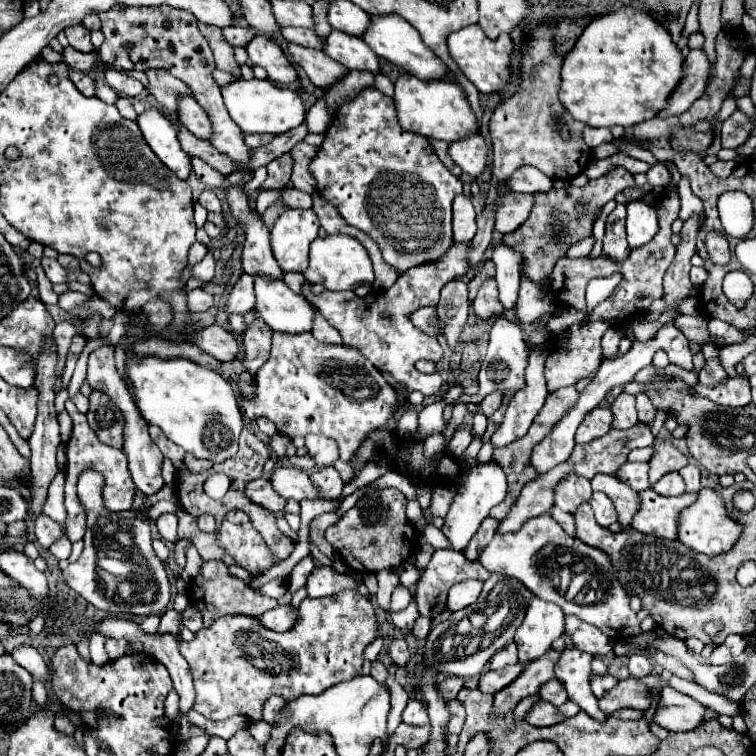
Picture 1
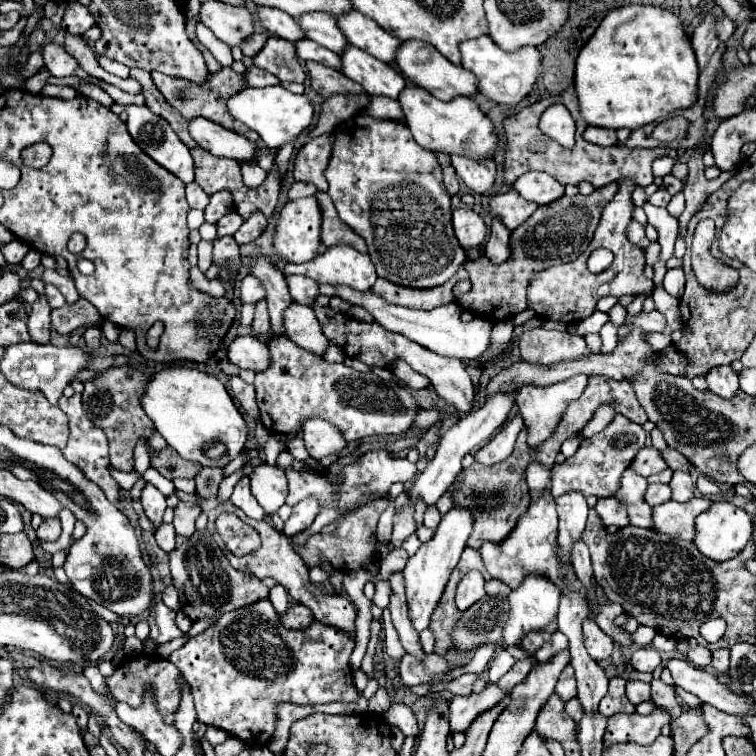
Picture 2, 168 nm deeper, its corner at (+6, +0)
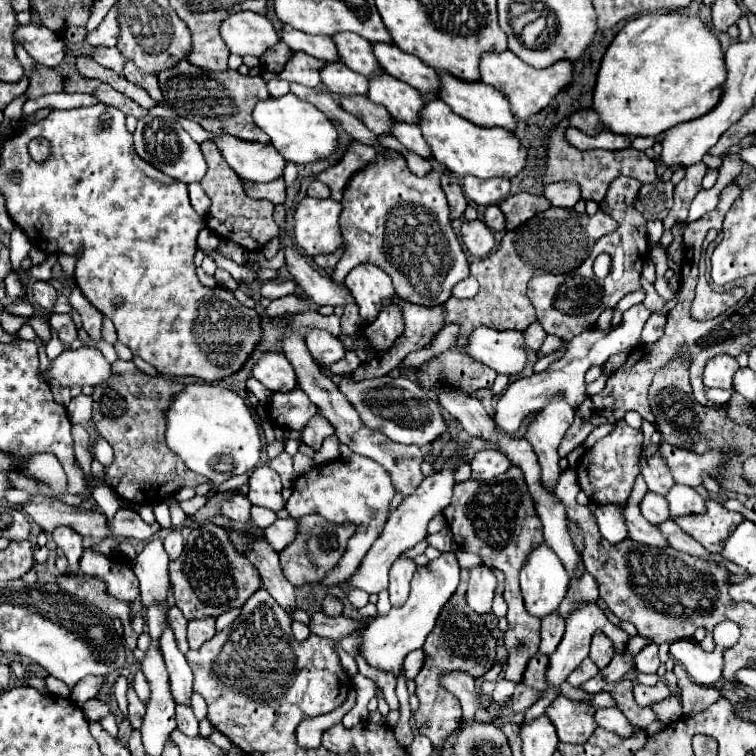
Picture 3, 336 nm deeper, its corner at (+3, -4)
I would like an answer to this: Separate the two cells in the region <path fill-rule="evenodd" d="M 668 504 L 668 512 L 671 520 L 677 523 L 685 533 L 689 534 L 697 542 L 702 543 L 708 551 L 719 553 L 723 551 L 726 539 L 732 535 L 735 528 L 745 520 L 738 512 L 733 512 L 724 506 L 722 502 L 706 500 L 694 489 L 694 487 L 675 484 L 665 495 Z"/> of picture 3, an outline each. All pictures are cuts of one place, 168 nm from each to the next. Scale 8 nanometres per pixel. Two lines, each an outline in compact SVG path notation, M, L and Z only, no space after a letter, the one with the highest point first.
M675 484L665 495L671 520L684 518L686 515L706 514L707 506L704 499L694 487Z
M708 499L706 506L706 514L686 515L684 518L675 519L674 523L697 542L702 543L708 551L719 553L723 551L726 539L745 517L740 512L726 509L719 501Z

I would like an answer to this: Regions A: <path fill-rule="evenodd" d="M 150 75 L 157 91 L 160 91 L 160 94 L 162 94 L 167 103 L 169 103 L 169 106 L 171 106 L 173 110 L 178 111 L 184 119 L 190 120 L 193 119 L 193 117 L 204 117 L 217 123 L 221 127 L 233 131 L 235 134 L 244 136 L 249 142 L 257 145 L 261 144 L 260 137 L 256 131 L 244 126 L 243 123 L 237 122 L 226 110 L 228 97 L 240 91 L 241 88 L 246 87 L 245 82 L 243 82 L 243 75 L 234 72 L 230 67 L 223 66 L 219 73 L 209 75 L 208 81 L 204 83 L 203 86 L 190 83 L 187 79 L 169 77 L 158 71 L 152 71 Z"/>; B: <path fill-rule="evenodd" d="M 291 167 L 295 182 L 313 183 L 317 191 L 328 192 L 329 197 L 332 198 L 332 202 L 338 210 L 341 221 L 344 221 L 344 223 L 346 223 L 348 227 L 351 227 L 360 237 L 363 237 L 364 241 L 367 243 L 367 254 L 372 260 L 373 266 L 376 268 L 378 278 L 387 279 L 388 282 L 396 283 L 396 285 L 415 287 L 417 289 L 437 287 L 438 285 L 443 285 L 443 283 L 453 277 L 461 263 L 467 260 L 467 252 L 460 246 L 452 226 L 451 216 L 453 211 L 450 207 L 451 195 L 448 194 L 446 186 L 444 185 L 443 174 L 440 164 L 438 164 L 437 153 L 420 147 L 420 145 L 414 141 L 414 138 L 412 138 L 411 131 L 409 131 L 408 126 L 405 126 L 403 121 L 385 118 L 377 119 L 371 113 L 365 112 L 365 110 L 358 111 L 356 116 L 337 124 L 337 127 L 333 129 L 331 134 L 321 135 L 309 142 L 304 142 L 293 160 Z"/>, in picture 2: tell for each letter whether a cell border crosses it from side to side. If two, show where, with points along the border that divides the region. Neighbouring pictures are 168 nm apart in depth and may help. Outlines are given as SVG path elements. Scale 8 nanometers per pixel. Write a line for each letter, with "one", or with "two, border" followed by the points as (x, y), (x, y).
A: one
B: two, border (332, 133), (331, 151), (324, 168), (324, 178), (328, 185), (327, 191)

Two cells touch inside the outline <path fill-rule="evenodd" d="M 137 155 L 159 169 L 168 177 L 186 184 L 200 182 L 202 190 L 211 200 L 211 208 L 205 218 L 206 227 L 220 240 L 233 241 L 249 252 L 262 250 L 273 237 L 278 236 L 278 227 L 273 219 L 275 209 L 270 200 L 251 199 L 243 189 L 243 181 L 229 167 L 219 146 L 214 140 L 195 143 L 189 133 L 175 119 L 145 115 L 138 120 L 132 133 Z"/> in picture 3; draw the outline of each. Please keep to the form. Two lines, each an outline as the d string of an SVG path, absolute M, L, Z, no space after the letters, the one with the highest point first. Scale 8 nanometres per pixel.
M145 115L138 120L136 131L132 135L137 155L168 177L179 179L186 184L200 182L205 177L208 164L201 145L195 143L189 133L175 119Z
M214 140L204 141L201 143L201 147L205 160L207 160L208 171L201 179L200 184L202 190L211 200L211 208L205 218L206 227L220 240L233 241L249 252L262 250L273 237L278 236L278 227L272 216L273 209L275 209L274 203L266 199L251 199L247 195L243 189L242 179L236 171L229 167Z

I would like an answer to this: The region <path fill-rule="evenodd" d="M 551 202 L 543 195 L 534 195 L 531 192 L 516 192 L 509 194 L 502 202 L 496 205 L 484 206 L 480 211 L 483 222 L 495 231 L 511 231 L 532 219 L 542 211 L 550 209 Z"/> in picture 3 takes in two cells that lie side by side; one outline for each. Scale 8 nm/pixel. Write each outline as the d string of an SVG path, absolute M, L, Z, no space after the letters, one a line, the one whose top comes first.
M516 192L509 194L502 202L498 203L505 219L506 231L515 230L523 222L532 219L542 211L550 209L551 202L543 195L534 195L531 192Z
M498 204L484 206L480 211L480 217L487 227L492 229L492 232L506 232L505 219L502 211L499 210Z

